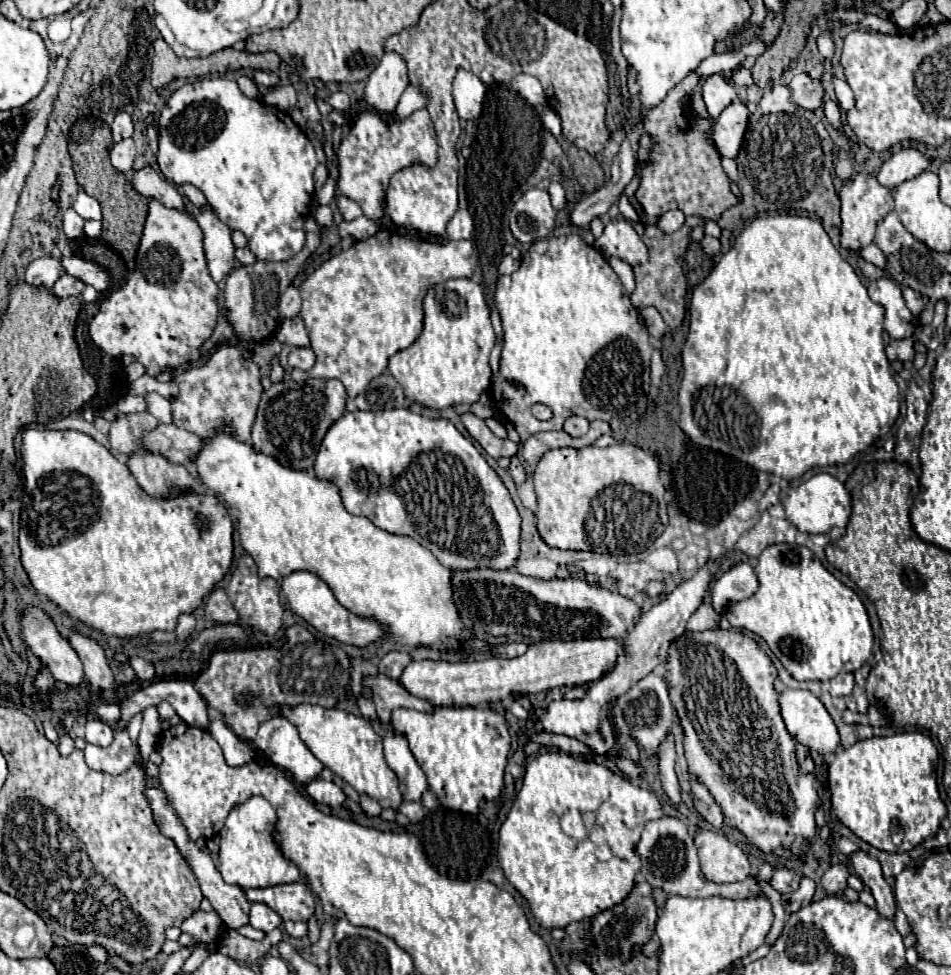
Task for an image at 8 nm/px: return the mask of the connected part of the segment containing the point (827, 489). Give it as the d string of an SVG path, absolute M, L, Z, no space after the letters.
M817 473L799 487L791 487L781 493L785 515L801 533L829 533L831 527L845 527L851 515L851 497L841 481L829 473Z

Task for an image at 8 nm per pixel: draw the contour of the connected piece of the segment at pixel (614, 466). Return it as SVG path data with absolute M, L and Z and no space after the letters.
M615 443L611 447L561 447L551 449L541 457L533 471L537 493L537 531L549 547L581 549L595 553L641 553L659 537L659 503L661 503L661 533L667 525L667 509L663 501L665 487L659 481L659 463L653 455L635 445Z

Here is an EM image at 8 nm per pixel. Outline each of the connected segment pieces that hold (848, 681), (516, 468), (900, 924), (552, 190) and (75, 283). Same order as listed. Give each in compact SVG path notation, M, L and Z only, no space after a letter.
M845 673L845 675L837 675L829 681L829 693L831 695L851 695L853 691L853 673Z
M511 457L511 463L509 463L507 473L511 475L511 479L513 479L517 485L521 485L521 483L525 481L525 469L523 469L523 465L521 465L521 461L519 461L517 457Z
M900 909L896 910L893 923L894 923L897 931L901 935L909 935L911 933L911 928L909 927L907 917Z
M551 183L551 185L549 185L549 195L551 195L551 203L553 203L553 207L555 207L557 211L565 209L565 205L567 205L567 201L565 201L565 191L563 191L563 187L561 187L559 183Z
M63 275L59 277L59 281L55 281L55 285L51 287L51 293L55 293L55 297L69 297L69 295L79 295L83 287L85 283L81 283L79 279Z

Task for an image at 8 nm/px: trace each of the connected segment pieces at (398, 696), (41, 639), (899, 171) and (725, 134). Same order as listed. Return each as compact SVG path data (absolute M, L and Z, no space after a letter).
M381 673L363 677L363 687L369 693L371 701L375 703L377 715L379 715L383 725L389 723L391 711L397 709L397 707L407 707L407 709L417 709L417 711L433 711L435 709L429 701L413 697L397 681L389 679Z
M27 605L21 611L19 617L21 617L21 635L23 635L23 641L25 641L27 649L29 649L29 653L39 657L39 661L51 671L55 681L61 681L61 683L67 683L67 685L83 683L83 665L81 665L79 657L77 657L75 649L59 633L55 621L41 607L35 607L35 605Z
M907 147L907 149L901 149L899 153L891 155L883 163L881 171L877 173L877 179L881 185L895 189L895 185L899 185L901 181L913 179L919 173L927 171L929 165L931 165L931 159L925 153L921 153L915 147Z
M737 99L729 107L725 107L723 113L715 119L713 141L721 157L729 157L729 159L737 157L747 129L747 117L749 117L749 111L745 103Z

